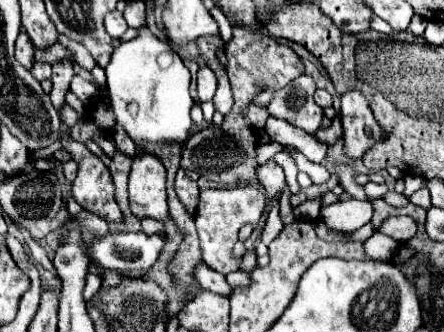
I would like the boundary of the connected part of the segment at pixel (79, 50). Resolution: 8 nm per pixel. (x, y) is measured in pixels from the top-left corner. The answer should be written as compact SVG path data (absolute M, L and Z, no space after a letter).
M63 34L59 35L58 42L74 54L74 61L83 69L91 71L95 67L94 59L81 43L73 41Z

